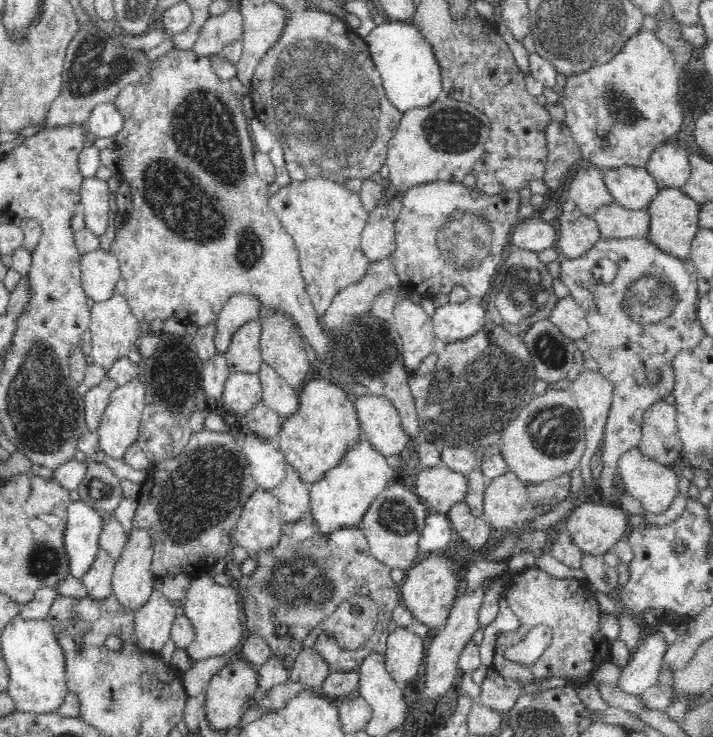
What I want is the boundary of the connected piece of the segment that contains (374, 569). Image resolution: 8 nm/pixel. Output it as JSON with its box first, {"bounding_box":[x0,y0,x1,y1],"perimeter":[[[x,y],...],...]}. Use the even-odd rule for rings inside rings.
{"bounding_box":[236,515,400,672],"perimeter":[[[306,515],[299,522],[285,522],[278,544],[253,557],[258,562],[254,572],[236,580],[238,596],[244,602],[244,627],[250,634],[261,636],[269,644],[271,654],[288,670],[309,630],[332,615],[346,598],[354,595],[370,597],[379,608],[378,629],[368,643],[346,650],[336,643],[334,636],[328,636],[326,640],[318,639],[313,650],[331,670],[345,672],[360,667],[369,646],[383,654],[389,635],[387,623],[400,603],[399,585],[391,579],[392,570],[374,559],[361,528],[344,527],[327,534],[319,530],[314,517]]]}

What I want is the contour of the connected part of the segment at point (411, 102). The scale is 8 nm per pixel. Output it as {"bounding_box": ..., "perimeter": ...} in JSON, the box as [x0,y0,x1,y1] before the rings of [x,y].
{"bounding_box":[366,20,442,113],"perimeter":[[[384,20],[366,36],[369,54],[382,76],[387,100],[400,113],[408,108],[423,107],[434,102],[442,93],[442,70],[434,46],[413,21]]]}

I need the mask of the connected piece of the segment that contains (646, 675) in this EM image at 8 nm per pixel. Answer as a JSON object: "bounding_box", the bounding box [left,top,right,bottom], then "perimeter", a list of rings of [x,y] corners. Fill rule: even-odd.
{"bounding_box":[615,633,667,696],"perimeter":[[[651,633],[641,640],[630,663],[620,669],[615,682],[616,689],[634,696],[641,695],[644,690],[652,691],[660,676],[667,646],[664,637],[659,633]]]}

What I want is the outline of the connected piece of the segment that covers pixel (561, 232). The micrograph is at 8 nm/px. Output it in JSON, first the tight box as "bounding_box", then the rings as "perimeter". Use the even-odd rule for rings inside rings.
{"bounding_box":[556,199,601,258],"perimeter":[[[567,199],[560,207],[556,222],[556,244],[566,258],[579,257],[594,246],[601,234],[593,217],[584,214],[576,203]]]}

